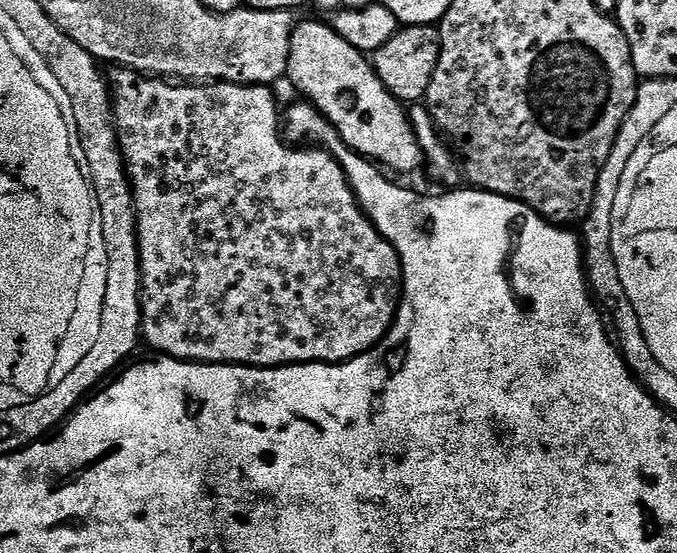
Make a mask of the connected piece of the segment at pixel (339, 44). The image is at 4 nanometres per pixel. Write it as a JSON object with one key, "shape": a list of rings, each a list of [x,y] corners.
{"shape":[[[304,20],[300,25],[297,23],[293,27],[292,41],[288,47],[286,76],[292,79],[293,86],[301,92],[300,96],[337,128],[342,142],[349,150],[368,157],[385,169],[393,168],[396,172],[412,172],[422,164],[420,144],[416,140],[405,105],[395,100],[386,90],[386,86],[382,86],[371,59],[354,46],[350,46],[350,42],[339,36],[331,23],[319,24],[316,20]]]}

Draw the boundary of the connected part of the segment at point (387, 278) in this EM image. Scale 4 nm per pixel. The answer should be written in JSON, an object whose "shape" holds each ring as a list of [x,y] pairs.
{"shape":[[[116,66],[116,67],[113,67],[113,68],[112,68],[112,69],[111,69],[111,71],[112,71],[112,73],[111,73],[111,72],[110,72],[110,71],[109,71],[109,72],[108,72],[108,73],[107,73],[107,76],[106,76],[106,77],[107,77],[107,81],[108,81],[108,83],[109,83],[109,85],[110,85],[110,95],[111,95],[111,98],[112,98],[112,114],[113,114],[113,117],[114,117],[114,137],[115,137],[115,136],[116,136],[116,140],[117,140],[117,142],[118,142],[118,143],[120,143],[120,156],[121,156],[121,158],[122,158],[122,159],[124,159],[124,164],[125,164],[125,166],[126,166],[126,167],[128,167],[128,169],[126,169],[126,175],[127,175],[127,178],[128,178],[128,182],[129,182],[129,184],[131,184],[131,185],[132,185],[132,208],[133,208],[133,209],[134,209],[134,210],[135,210],[135,211],[136,211],[136,245],[137,245],[137,246],[138,246],[138,250],[139,250],[139,251],[140,251],[140,326],[141,326],[141,329],[142,329],[142,340],[143,340],[143,343],[144,343],[144,344],[145,344],[145,345],[146,345],[146,344],[147,344],[147,343],[148,343],[148,344],[149,344],[149,346],[150,346],[150,347],[152,347],[152,348],[153,348],[153,350],[154,350],[154,351],[153,351],[153,353],[156,353],[156,354],[159,354],[159,355],[161,355],[161,356],[173,356],[173,358],[174,358],[174,359],[175,359],[175,360],[187,360],[187,361],[189,361],[189,362],[199,362],[199,363],[202,363],[202,364],[247,364],[247,365],[249,365],[249,366],[251,366],[251,367],[254,367],[254,368],[283,368],[283,367],[284,367],[284,365],[285,365],[285,364],[343,364],[343,363],[344,363],[344,361],[346,361],[346,360],[353,360],[353,359],[354,359],[354,357],[355,357],[355,356],[360,356],[360,355],[362,355],[362,354],[363,354],[363,353],[364,353],[364,352],[370,352],[370,351],[372,351],[372,349],[373,349],[373,348],[375,348],[375,347],[376,347],[376,345],[377,345],[377,344],[379,344],[379,343],[380,343],[380,341],[381,341],[381,340],[383,340],[383,339],[384,339],[384,335],[385,335],[385,334],[386,334],[386,333],[387,333],[387,332],[388,332],[388,331],[390,331],[390,329],[391,329],[391,328],[392,328],[392,321],[393,321],[393,320],[395,320],[395,319],[396,319],[396,309],[397,309],[397,308],[399,308],[399,307],[400,307],[400,297],[401,297],[401,295],[402,295],[402,273],[401,273],[401,271],[400,271],[400,255],[398,255],[398,253],[396,253],[396,248],[395,248],[395,246],[393,246],[393,245],[392,245],[392,243],[390,243],[390,242],[389,242],[389,241],[388,241],[388,240],[387,240],[387,238],[385,238],[385,237],[384,237],[384,235],[383,235],[383,234],[381,234],[381,233],[380,233],[380,231],[378,231],[378,230],[377,230],[377,228],[376,228],[376,227],[375,227],[375,226],[374,226],[374,225],[373,225],[373,224],[372,224],[372,221],[371,221],[371,220],[369,220],[369,219],[368,219],[368,215],[366,215],[366,213],[364,213],[364,211],[363,211],[363,210],[362,210],[362,209],[360,209],[360,203],[359,203],[359,202],[357,202],[357,201],[356,201],[356,195],[354,195],[354,194],[353,194],[353,193],[352,193],[352,187],[351,187],[351,186],[350,186],[350,182],[349,182],[349,181],[348,181],[348,179],[347,179],[347,178],[346,178],[346,174],[345,174],[345,173],[344,173],[344,171],[343,171],[343,170],[342,170],[342,166],[341,166],[341,165],[340,165],[340,162],[339,162],[339,159],[336,159],[336,158],[334,158],[334,157],[332,157],[332,156],[331,156],[331,154],[330,154],[330,153],[328,153],[328,152],[325,152],[325,151],[324,151],[324,149],[322,149],[322,148],[321,148],[321,147],[319,147],[319,146],[287,146],[287,147],[288,147],[288,148],[284,148],[284,144],[285,144],[285,145],[286,145],[286,140],[285,140],[285,137],[284,137],[284,136],[283,136],[283,135],[282,135],[282,116],[281,116],[281,113],[280,113],[280,112],[279,112],[279,114],[278,114],[278,113],[276,113],[276,100],[275,100],[275,98],[274,98],[274,97],[272,97],[272,92],[271,92],[271,91],[272,91],[272,90],[273,90],[273,89],[272,89],[272,88],[271,88],[271,87],[268,87],[268,86],[265,86],[265,85],[263,85],[263,84],[225,84],[225,83],[223,83],[223,82],[169,82],[169,81],[168,81],[168,80],[167,80],[167,79],[164,79],[164,78],[153,78],[153,77],[152,77],[152,76],[151,76],[151,75],[148,75],[148,74],[145,74],[145,73],[143,73],[143,72],[135,72],[135,70],[134,70],[134,69],[132,69],[132,68],[121,68],[121,67],[119,67],[119,66]]]}

